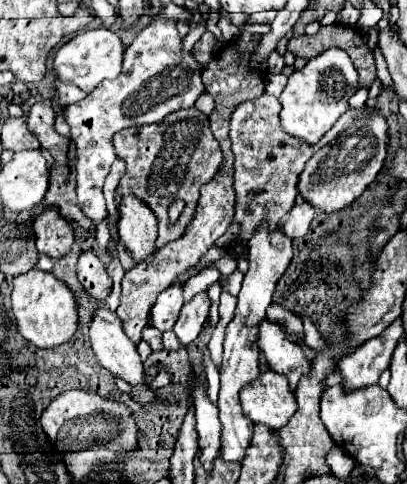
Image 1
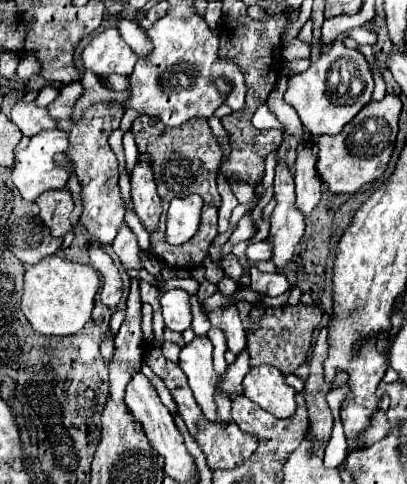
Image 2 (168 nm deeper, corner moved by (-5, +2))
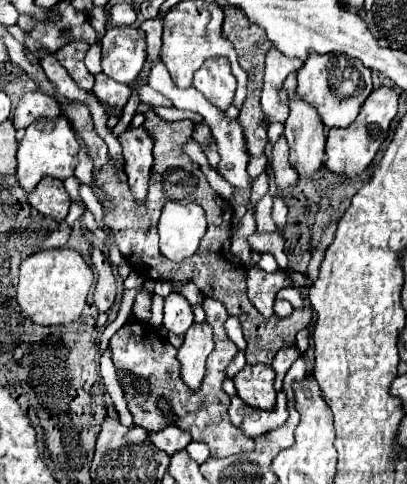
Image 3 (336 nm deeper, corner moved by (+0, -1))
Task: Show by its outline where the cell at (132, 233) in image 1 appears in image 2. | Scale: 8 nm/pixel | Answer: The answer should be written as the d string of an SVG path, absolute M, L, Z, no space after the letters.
M141 157L141 161L131 173L131 199L139 221L149 233L153 233L157 229L159 215L163 209L161 209L161 197L157 195L157 189L153 183L149 159L145 157Z

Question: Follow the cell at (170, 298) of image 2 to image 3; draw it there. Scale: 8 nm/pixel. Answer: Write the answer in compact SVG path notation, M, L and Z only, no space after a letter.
M172 292L164 300L164 328L174 334L184 334L194 322L192 308L184 296Z

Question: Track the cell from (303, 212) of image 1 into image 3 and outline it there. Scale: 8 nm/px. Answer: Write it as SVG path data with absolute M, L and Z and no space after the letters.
M290 74L284 82L284 88L288 92L288 106L290 106L290 116L286 118L284 126L284 136L290 144L290 156L292 156L292 166L298 170L302 178L310 178L324 162L324 146L326 146L326 126L314 106L304 102L302 98L296 96L296 74Z

